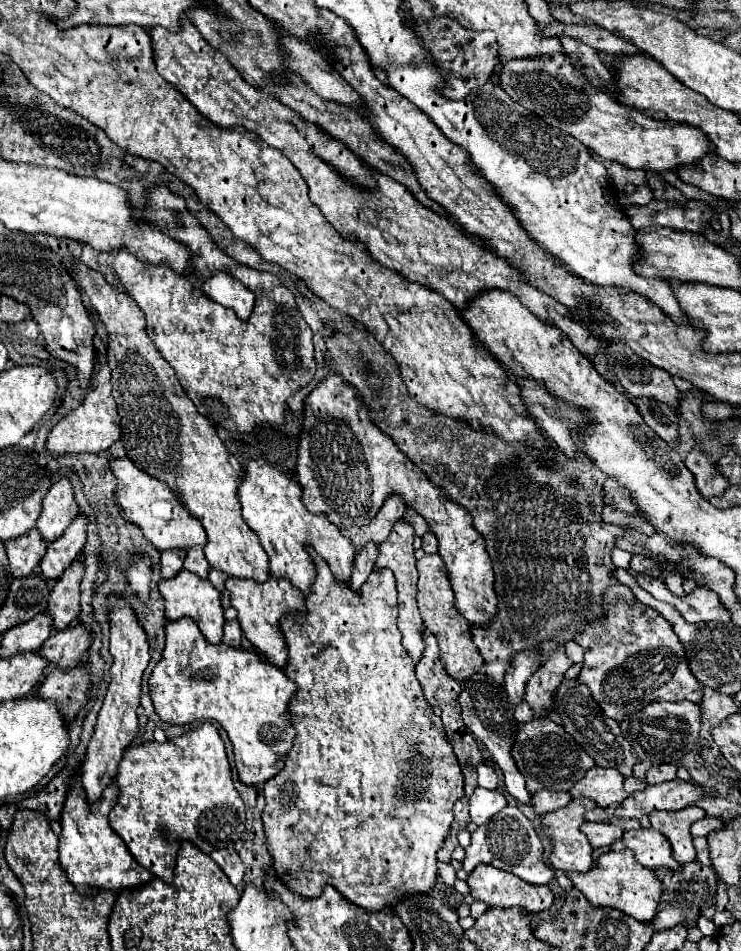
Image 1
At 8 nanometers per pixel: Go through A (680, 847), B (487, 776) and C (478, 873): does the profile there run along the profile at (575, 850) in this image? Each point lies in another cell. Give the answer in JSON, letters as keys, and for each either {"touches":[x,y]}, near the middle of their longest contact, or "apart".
{"A":"apart","B":"apart","C":"apart"}

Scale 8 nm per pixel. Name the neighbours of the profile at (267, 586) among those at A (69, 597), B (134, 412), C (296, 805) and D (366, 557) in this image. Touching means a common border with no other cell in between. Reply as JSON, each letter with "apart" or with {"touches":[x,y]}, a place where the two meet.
{"A":"apart","B":{"touches":[250,578]},"C":{"touches":[283,636]},"D":"apart"}

